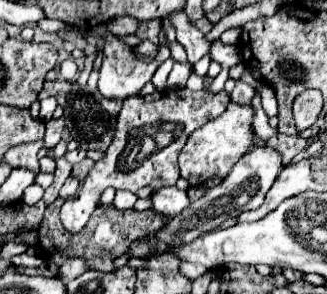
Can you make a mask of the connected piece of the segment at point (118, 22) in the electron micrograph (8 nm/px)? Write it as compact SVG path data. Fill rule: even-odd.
M123 16L123 18L115 18L115 20L107 22L107 28L115 36L131 36L139 28L139 20L137 18L131 18L131 16Z

